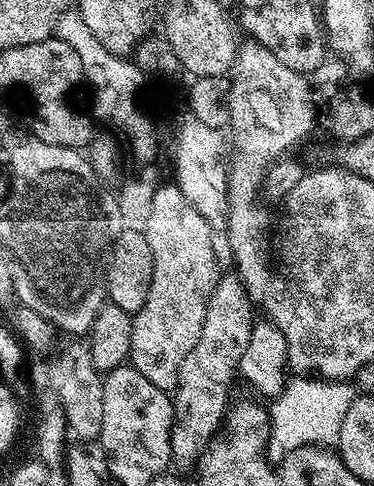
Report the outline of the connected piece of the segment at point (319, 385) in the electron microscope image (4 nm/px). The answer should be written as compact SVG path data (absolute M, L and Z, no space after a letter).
M293 378L286 383L281 395L272 401L269 414L269 442L267 452L280 462L299 448L333 446L343 426L343 414L351 406L355 395L352 383L316 378Z

